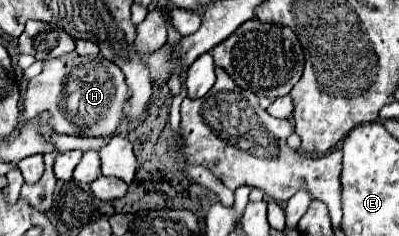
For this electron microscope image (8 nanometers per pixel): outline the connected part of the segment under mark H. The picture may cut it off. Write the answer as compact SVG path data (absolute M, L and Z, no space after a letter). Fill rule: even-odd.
M75 52L51 60L43 72L29 80L25 94L25 118L33 120L41 110L51 112L51 126L69 136L109 136L119 128L129 102L129 88L123 72L103 56L85 58Z

